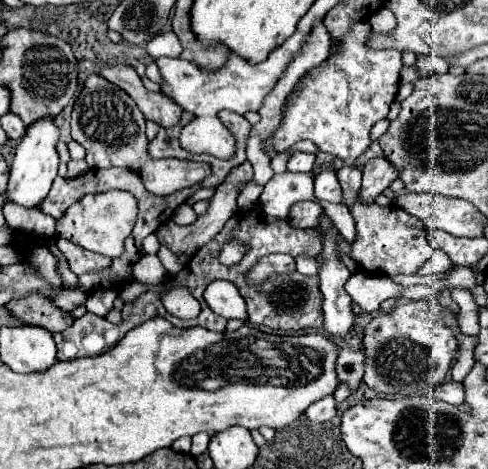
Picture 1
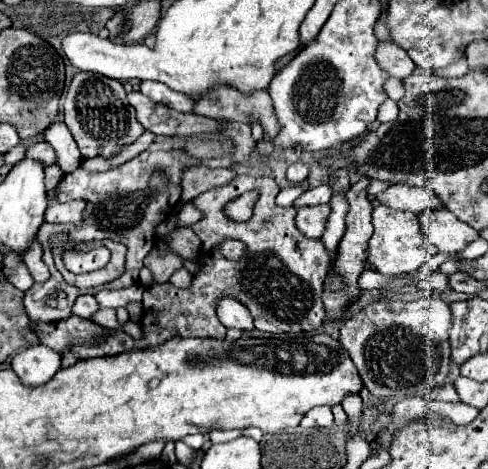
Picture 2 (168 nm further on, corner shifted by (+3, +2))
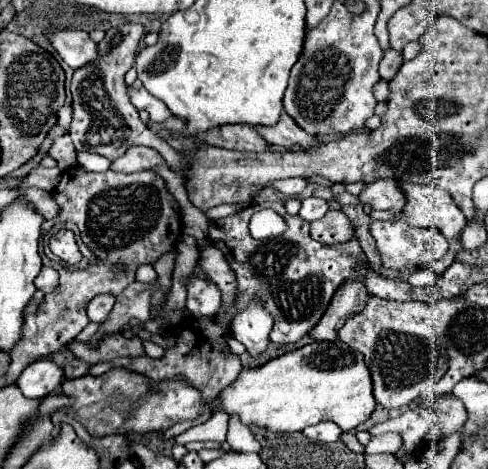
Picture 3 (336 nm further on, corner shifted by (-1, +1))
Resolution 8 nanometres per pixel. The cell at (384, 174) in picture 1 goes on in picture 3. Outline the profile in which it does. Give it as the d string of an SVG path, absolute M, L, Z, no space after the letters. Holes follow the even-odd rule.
M347 279L347 283L343 283L339 291L335 291L325 315L309 335L319 341L337 339L337 331L343 327L343 323L347 323L351 315L357 315L359 311L363 311L369 297L371 295L367 295L367 287L363 287L359 279Z

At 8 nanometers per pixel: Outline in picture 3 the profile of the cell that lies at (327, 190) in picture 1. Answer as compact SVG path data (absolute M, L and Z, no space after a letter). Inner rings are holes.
M307 197L307 199L303 199L303 203L301 203L299 215L301 215L305 221L315 221L315 219L323 217L323 215L327 213L327 209L329 209L329 205L327 205L325 199Z

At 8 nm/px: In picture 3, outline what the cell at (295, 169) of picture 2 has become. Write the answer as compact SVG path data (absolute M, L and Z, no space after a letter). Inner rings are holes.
M291 177L291 179L283 179L283 181L273 181L267 187L275 187L277 191L281 191L287 197L297 197L307 187L307 179Z

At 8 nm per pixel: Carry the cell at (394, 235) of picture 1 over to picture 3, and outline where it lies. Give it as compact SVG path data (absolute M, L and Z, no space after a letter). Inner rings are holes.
M395 211L393 219L387 219L387 221L371 221L369 231L371 231L373 239L377 241L377 251L381 255L383 267L395 269L395 271L401 271L405 267L409 267L409 269L425 267L425 265L441 259L449 247L447 239L441 235L441 231L411 227L409 223L405 223L401 211Z

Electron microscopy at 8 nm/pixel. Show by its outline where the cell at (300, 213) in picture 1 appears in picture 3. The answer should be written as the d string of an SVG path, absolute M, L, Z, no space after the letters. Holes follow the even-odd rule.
M329 209L323 219L311 223L311 237L319 243L333 245L333 243L345 243L353 239L355 231L343 211Z

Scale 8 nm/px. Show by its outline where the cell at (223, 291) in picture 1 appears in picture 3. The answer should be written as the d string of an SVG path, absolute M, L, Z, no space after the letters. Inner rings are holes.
M259 303L237 313L231 323L231 337L241 341L251 355L265 351L269 343L269 333L273 327L271 315Z

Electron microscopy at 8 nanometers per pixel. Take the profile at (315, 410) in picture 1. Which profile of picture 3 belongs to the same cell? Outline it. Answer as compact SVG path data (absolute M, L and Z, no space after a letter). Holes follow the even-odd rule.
M323 421L323 423L307 427L303 433L309 439L313 439L313 441L325 441L325 443L329 443L329 441L337 441L339 439L341 429L339 429L339 425L335 425L331 421Z

